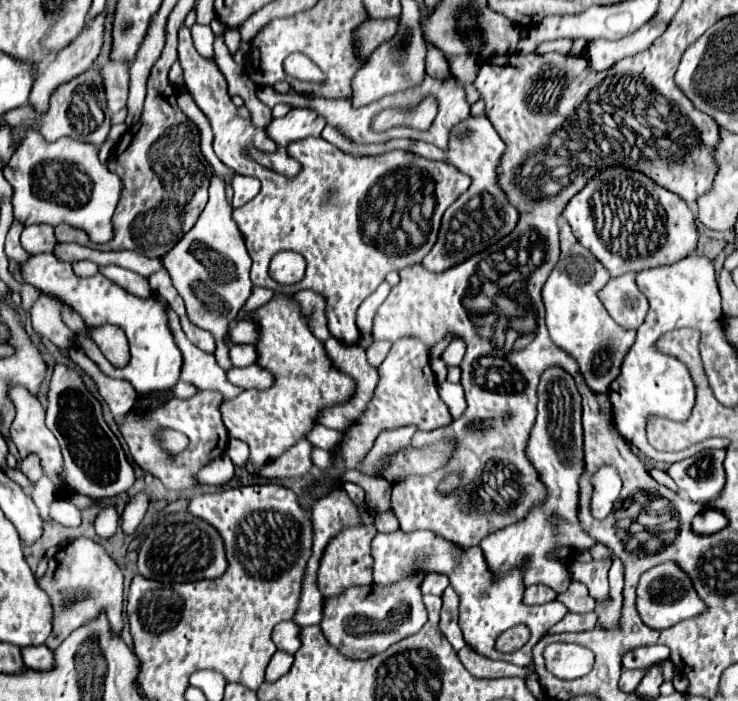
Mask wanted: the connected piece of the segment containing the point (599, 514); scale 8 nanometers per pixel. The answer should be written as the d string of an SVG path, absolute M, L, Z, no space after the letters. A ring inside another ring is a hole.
M600 466L592 474L592 498L590 498L590 508L592 516L596 520L604 520L606 514L612 512L614 500L618 498L622 490L622 480L616 472L614 466Z

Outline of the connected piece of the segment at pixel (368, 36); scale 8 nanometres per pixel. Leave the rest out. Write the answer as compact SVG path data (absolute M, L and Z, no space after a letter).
M386 18L386 20L370 20L368 24L362 24L356 32L356 54L368 56L374 52L378 44L388 40L392 34L396 34L400 24L400 18Z

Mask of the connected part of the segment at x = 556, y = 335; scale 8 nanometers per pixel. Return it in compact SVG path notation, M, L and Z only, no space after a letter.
M564 222L560 228L560 258L542 288L546 326L550 338L580 360L580 372L584 374L588 386L596 392L608 390L612 380L620 374L622 360L636 340L636 330L618 326L596 296L608 280L608 270L572 236L572 230Z

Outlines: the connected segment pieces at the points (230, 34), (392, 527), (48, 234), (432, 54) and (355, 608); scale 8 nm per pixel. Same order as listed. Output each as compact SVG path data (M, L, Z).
M226 28L224 30L224 40L226 40L228 50L234 54L238 50L238 44L240 44L240 32L236 28Z
M392 511L377 513L374 524L378 532L396 531L399 529L399 522Z
M28 226L24 228L20 236L22 248L28 254L40 254L40 252L52 252L56 238L54 238L54 228L50 226Z
M430 48L430 50L428 50L428 56L426 56L426 72L428 72L430 76L436 76L436 78L446 78L446 76L450 76L448 62L446 62L446 58L442 56L440 50L436 50L436 48Z
M416 574L414 578L404 578L404 580L398 580L396 584L386 584L386 586L372 584L372 590L368 590L368 586L348 586L342 594L324 598L324 618L320 622L324 636L330 640L332 646L340 648L344 656L364 660L372 654L384 652L394 642L416 634L426 622L426 606L422 602L422 592L420 592L422 580L424 580L424 574Z

